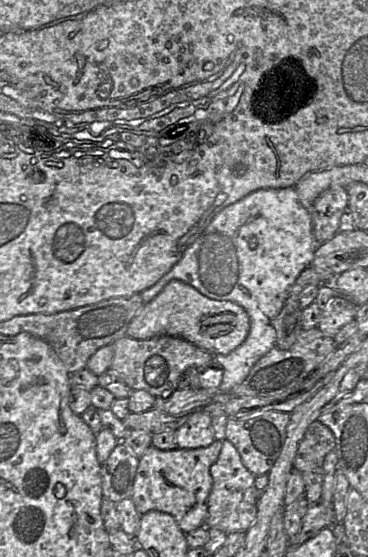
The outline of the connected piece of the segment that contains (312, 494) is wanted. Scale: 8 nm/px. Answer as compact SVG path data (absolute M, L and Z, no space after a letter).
M319 421L312 422L301 440L294 462L305 483L305 498L309 503L321 502L324 480L323 463L326 455L335 450L335 437L329 427Z

